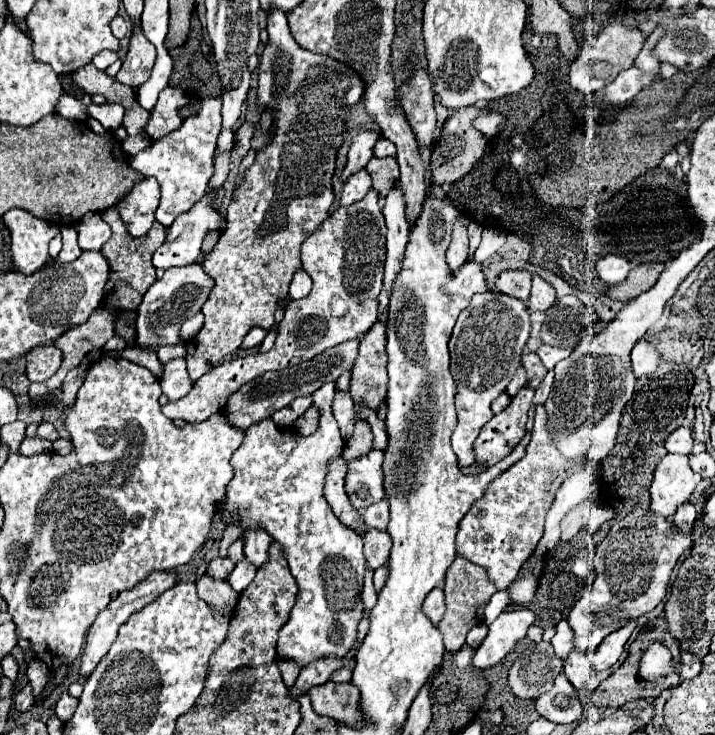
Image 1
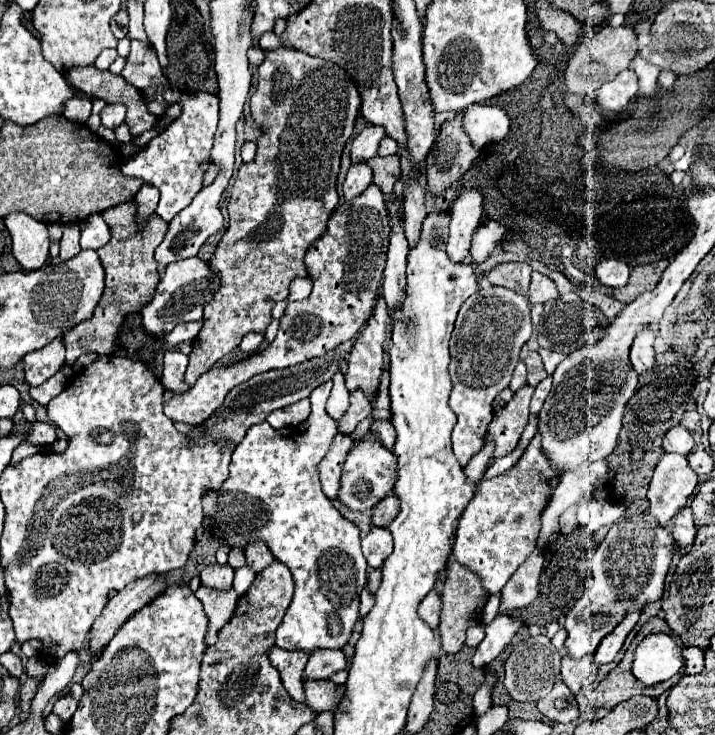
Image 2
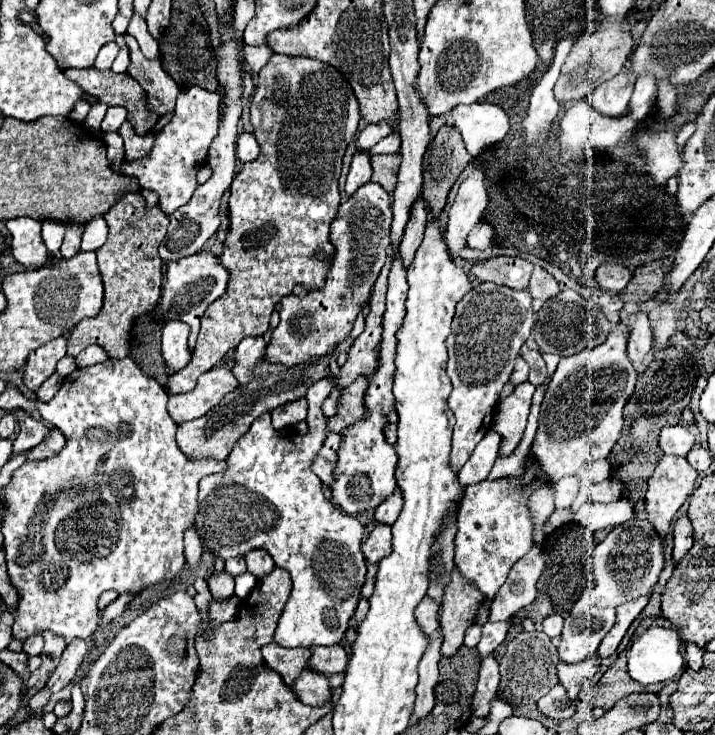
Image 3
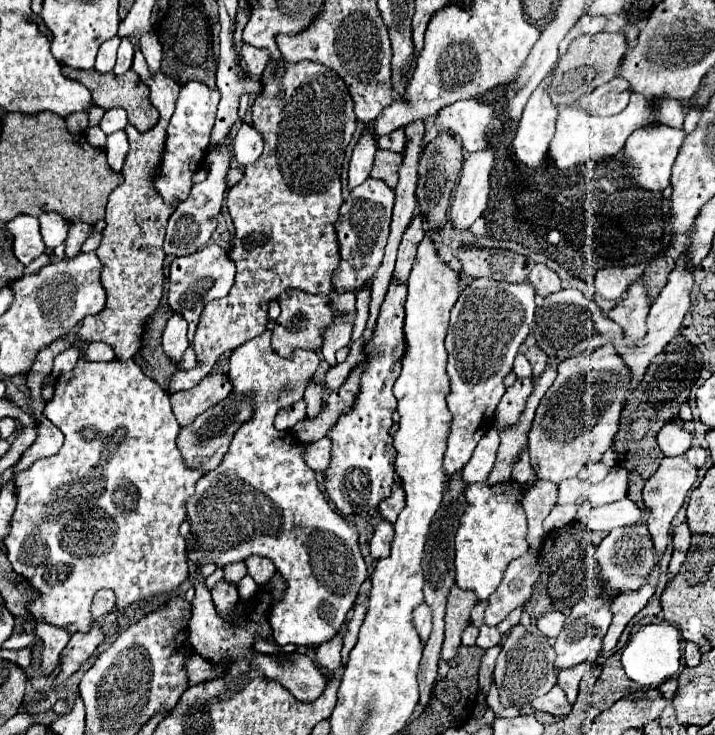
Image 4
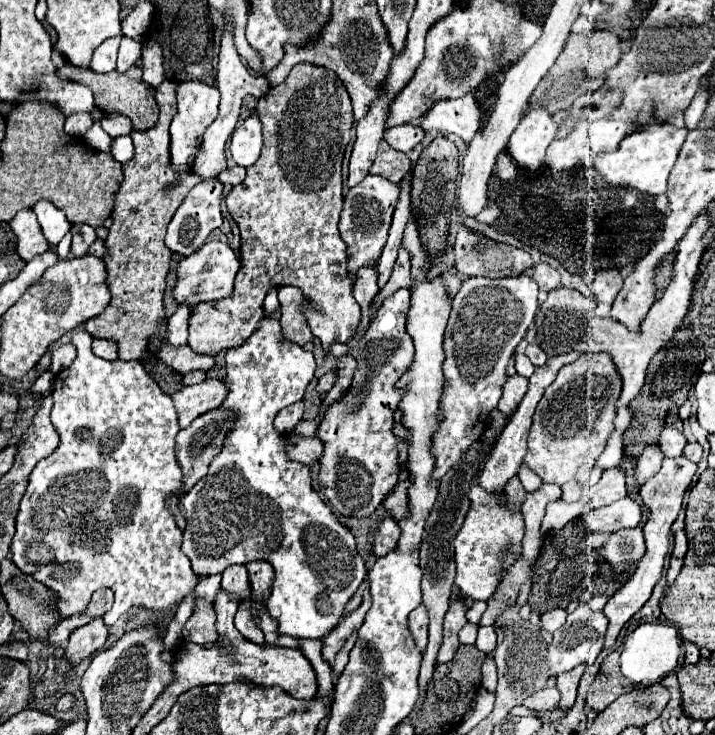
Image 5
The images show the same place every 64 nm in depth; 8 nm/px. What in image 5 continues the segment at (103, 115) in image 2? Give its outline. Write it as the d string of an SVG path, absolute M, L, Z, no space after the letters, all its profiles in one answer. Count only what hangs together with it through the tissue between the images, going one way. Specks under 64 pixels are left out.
M116 112L116 114L104 114L102 120L100 120L102 128L106 134L110 134L112 138L114 136L120 136L120 134L130 134L132 132L132 124L130 124L130 118Z

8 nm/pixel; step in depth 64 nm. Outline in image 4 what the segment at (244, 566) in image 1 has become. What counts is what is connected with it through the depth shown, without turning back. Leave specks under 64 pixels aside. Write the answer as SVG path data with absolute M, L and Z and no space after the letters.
M246 574L246 578L242 578L238 584L238 596L240 600L250 600L254 594L256 594L256 582Z

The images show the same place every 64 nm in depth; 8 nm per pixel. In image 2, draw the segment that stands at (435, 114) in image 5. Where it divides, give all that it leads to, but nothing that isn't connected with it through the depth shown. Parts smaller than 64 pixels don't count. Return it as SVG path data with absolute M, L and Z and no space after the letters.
M472 106L464 114L464 130L470 134L474 146L484 148L490 142L500 142L508 134L510 120L502 108Z

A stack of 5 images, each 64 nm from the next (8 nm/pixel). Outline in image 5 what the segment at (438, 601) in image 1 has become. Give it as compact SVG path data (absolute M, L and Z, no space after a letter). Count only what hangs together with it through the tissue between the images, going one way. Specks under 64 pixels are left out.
M418 606L410 612L410 632L414 634L414 640L418 644L420 650L426 648L426 642L428 642L428 610L426 606Z

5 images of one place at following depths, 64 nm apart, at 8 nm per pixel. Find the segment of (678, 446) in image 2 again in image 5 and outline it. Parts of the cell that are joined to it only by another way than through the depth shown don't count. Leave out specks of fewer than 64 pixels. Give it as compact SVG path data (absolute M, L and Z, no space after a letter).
M666 426L660 432L660 440L658 440L664 456L670 456L670 458L680 456L682 450L684 450L684 446L686 446L686 442L688 442L686 436L682 432L678 432L676 428L670 428L670 426Z

